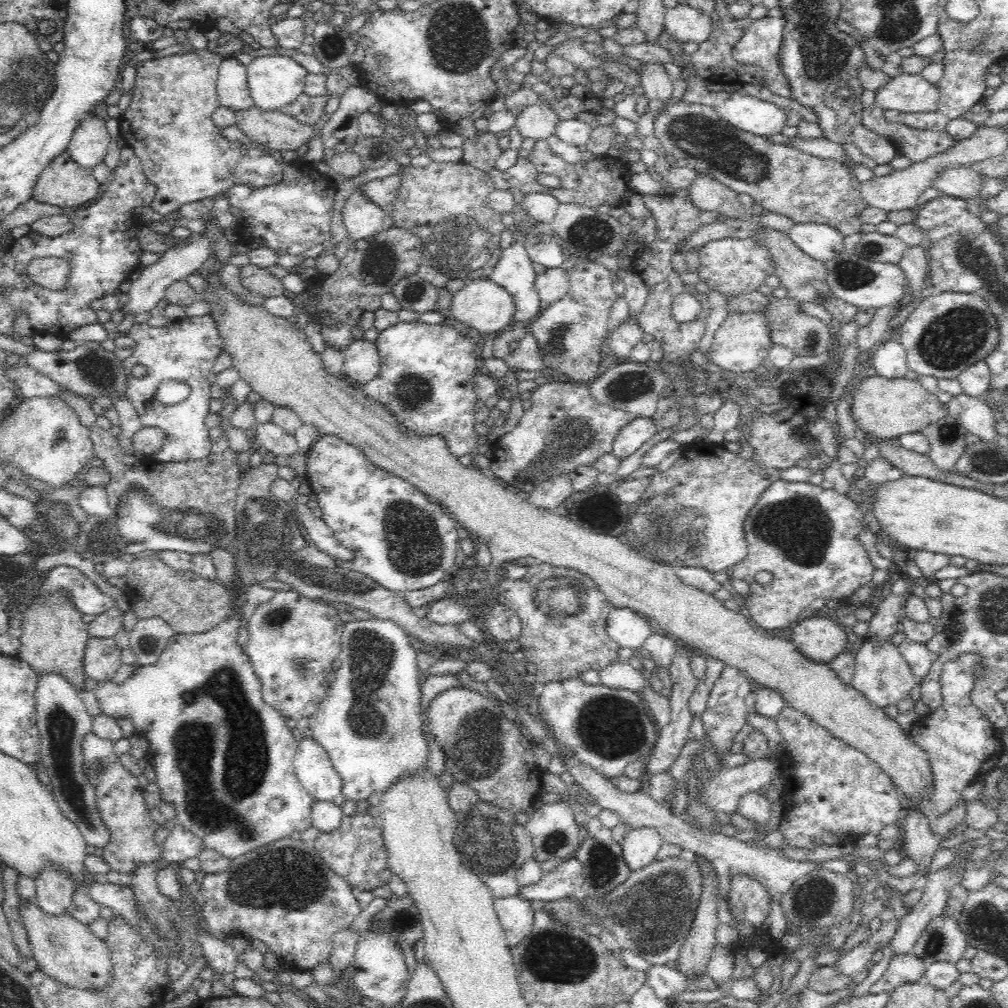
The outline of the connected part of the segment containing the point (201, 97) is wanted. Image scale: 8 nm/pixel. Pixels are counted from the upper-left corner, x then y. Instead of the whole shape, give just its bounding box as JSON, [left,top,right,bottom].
[119,50,283,215]

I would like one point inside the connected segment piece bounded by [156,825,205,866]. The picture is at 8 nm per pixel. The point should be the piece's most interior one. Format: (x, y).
(181, 844)

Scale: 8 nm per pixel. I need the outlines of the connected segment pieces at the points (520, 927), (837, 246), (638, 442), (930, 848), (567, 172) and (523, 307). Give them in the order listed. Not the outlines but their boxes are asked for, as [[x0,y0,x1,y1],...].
[[495,895,536,947],[787,223,846,264],[611,417,658,459],[902,806,969,885],[528,139,580,190],[488,225,542,323]]

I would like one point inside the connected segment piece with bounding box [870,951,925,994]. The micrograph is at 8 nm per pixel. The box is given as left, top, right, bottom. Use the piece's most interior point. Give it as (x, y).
(903, 969)

